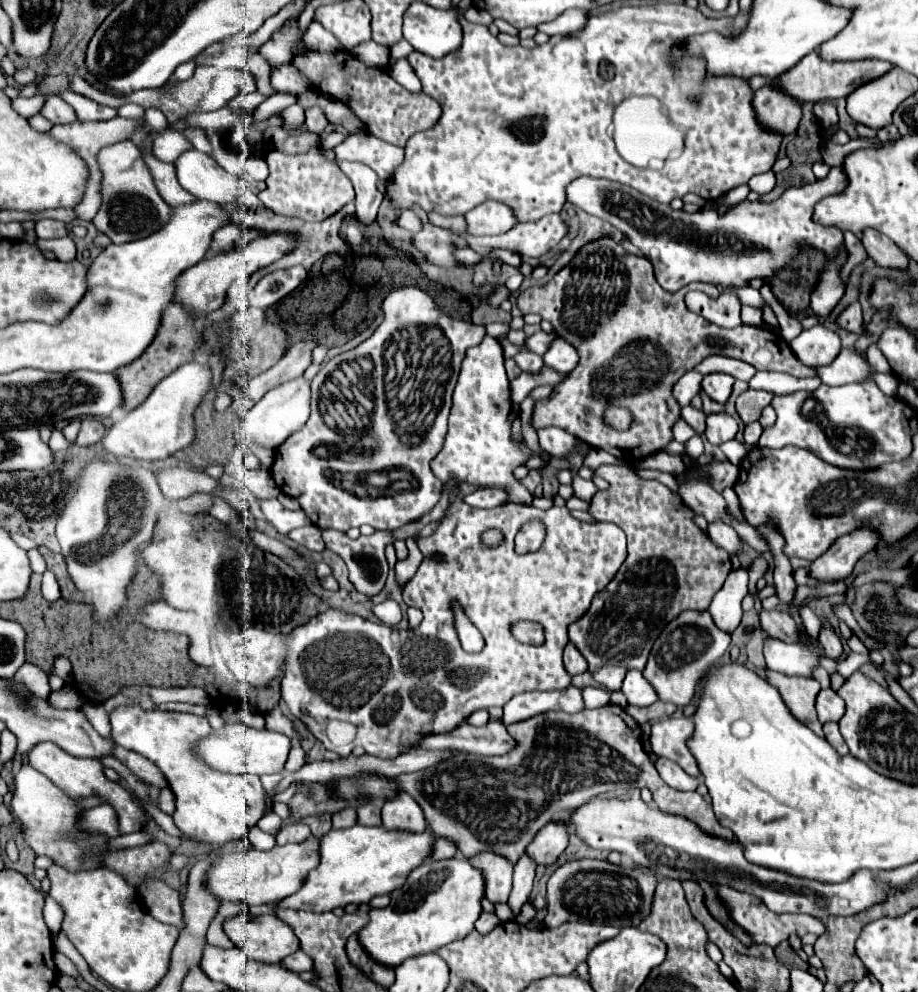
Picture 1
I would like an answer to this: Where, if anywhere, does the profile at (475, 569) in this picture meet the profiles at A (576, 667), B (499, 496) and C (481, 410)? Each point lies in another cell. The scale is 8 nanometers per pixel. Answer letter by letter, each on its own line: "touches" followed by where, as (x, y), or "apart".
A: touches (563, 661)
B: touches (481, 507)
C: touches (519, 503)

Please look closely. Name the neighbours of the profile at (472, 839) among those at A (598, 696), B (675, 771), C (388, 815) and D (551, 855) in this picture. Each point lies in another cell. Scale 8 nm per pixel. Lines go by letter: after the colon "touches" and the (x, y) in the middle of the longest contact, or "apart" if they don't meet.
A: touches (596, 707)
B: touches (666, 782)
C: touches (418, 805)
D: touches (536, 834)

